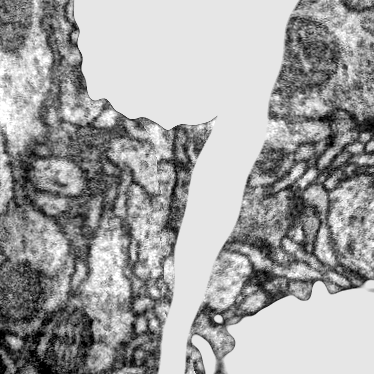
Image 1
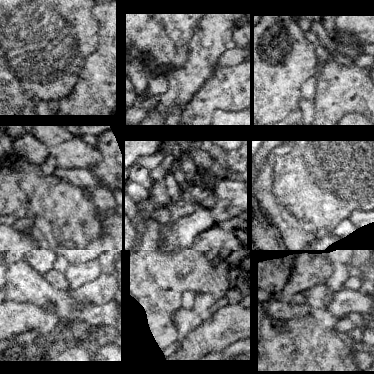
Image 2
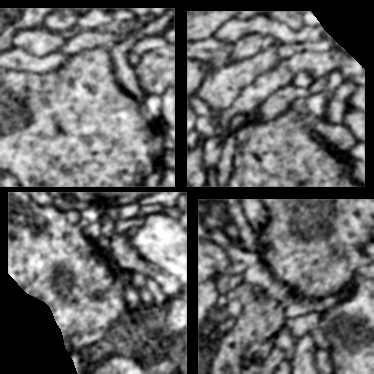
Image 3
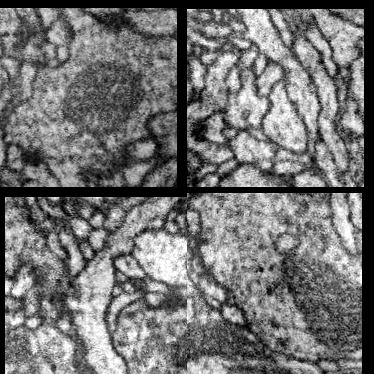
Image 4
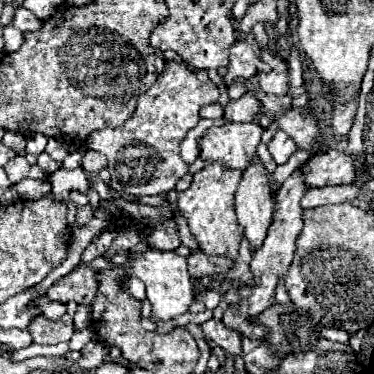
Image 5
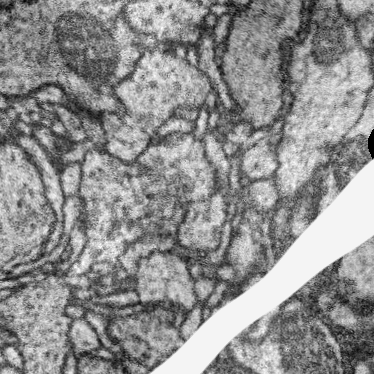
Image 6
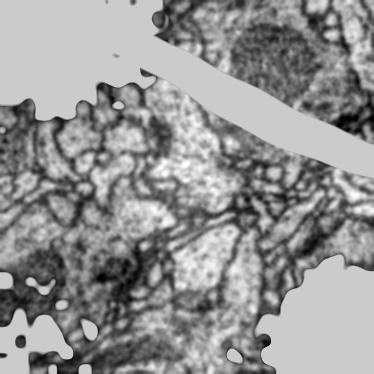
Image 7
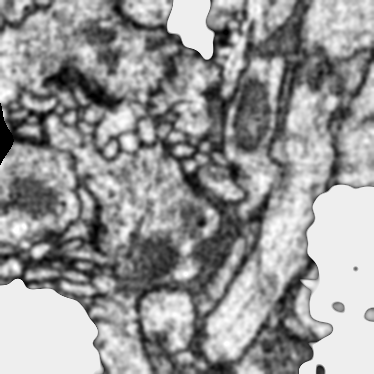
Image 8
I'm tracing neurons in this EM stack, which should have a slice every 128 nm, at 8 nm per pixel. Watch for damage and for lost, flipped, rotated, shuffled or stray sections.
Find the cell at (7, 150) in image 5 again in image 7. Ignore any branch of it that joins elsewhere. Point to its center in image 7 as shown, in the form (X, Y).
(286, 224)

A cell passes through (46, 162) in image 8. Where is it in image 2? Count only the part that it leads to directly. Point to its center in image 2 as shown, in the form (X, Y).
(156, 25)

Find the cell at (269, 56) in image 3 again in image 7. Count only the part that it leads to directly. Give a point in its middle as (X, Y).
(127, 136)

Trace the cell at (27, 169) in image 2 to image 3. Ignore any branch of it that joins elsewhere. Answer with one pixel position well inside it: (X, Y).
(72, 300)

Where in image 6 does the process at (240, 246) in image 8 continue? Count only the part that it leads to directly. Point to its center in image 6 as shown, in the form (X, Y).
(264, 194)

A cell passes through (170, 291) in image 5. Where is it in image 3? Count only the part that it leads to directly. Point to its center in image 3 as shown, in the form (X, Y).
(166, 244)

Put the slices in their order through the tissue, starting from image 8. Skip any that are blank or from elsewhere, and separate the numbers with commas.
8, 6, 1, 5, 2, 7, 4, 3

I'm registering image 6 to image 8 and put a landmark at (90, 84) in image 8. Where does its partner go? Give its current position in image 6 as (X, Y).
(66, 83)

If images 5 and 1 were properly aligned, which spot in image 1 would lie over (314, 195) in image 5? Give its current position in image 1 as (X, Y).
(40, 202)

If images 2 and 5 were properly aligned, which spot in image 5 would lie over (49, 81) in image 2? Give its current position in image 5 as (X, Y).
(146, 61)

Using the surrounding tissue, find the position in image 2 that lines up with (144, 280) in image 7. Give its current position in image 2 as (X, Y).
(145, 186)

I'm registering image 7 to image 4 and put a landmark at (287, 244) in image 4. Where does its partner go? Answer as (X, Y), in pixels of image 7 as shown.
(62, 252)

